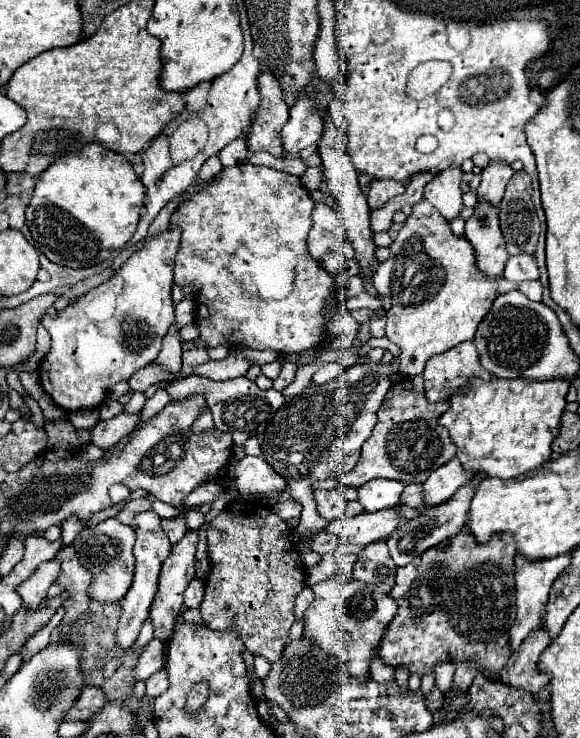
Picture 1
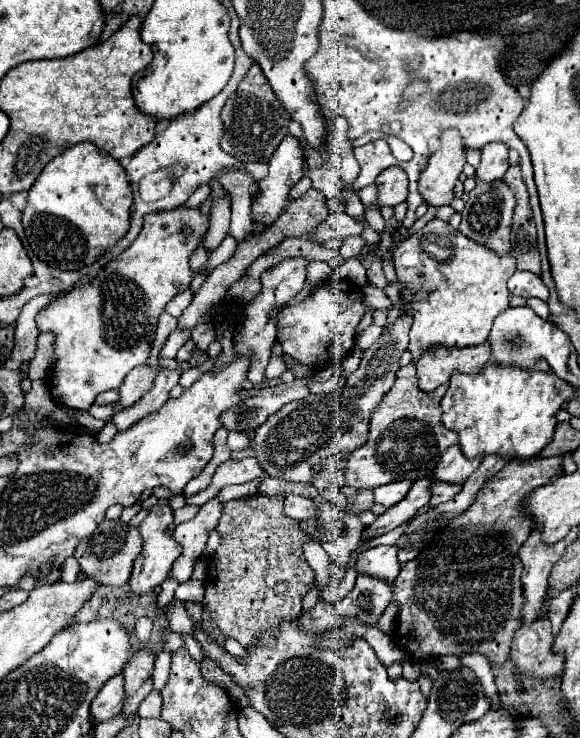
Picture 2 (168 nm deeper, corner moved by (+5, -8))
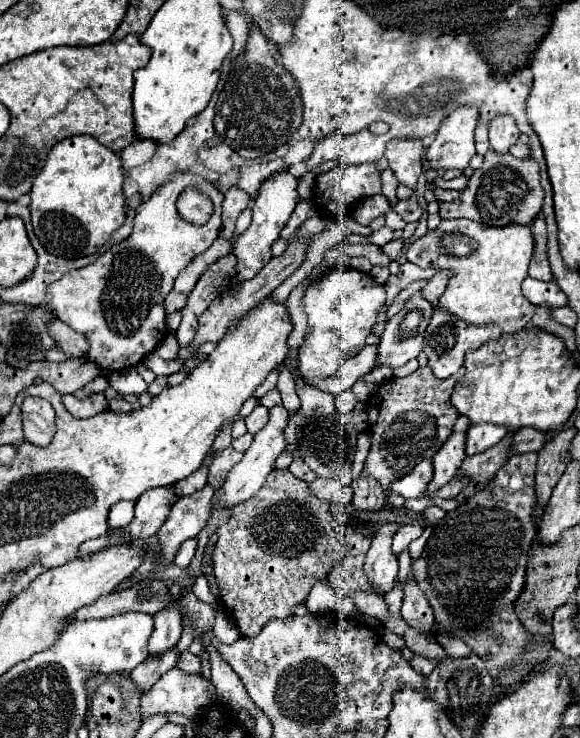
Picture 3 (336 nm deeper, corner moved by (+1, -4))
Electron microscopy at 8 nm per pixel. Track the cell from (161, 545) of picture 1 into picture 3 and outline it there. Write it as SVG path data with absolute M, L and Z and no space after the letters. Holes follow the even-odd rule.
M204 485L200 491L180 497L174 503L168 519L158 531L162 561L172 561L180 543L190 537L196 537L204 529L206 521L210 519L212 497L214 497L214 487Z

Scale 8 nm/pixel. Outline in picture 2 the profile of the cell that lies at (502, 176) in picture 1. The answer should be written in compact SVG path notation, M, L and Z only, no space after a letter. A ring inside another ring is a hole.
M490 143L482 149L482 161L476 169L476 177L492 183L500 181L508 171L508 149L504 143Z

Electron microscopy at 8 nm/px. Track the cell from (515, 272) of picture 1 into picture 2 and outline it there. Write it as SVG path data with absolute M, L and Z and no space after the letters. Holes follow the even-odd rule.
M516 271L510 281L508 281L508 289L514 295L520 297L538 297L542 301L548 301L548 289L542 283L542 279L534 273L528 271Z

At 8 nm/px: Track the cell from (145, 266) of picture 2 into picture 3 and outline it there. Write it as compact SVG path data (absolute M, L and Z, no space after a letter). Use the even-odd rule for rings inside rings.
M180 171L160 185L148 201L138 205L134 231L128 239L112 245L92 265L68 271L60 281L48 287L44 305L50 307L60 321L86 335L90 341L88 359L102 371L120 371L138 365L164 339L164 299L172 291L180 269L218 237L222 201L224 195L216 183ZM186 187L198 187L214 201L214 213L204 225L184 221L176 209L176 199Z

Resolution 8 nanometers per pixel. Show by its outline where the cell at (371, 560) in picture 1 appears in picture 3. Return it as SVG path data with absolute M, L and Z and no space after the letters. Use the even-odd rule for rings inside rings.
M402 525L396 535L394 535L394 543L392 543L392 551L394 555L400 555L402 549L406 549L410 545L410 541L418 539L422 535L422 527L420 525Z

